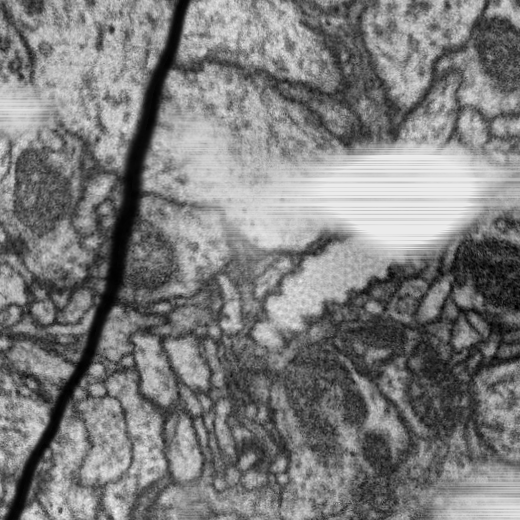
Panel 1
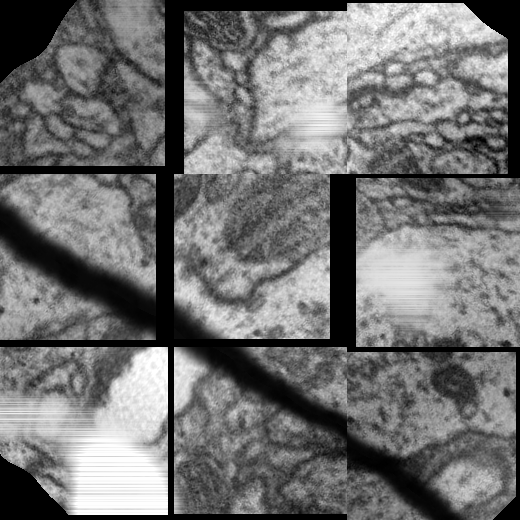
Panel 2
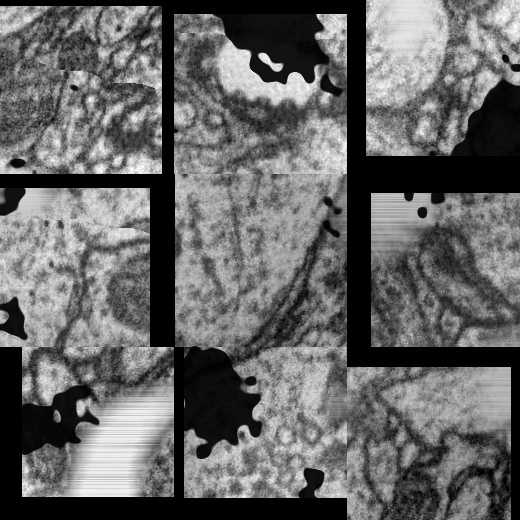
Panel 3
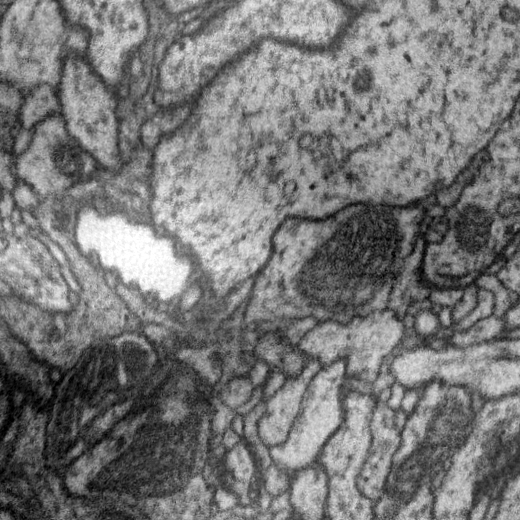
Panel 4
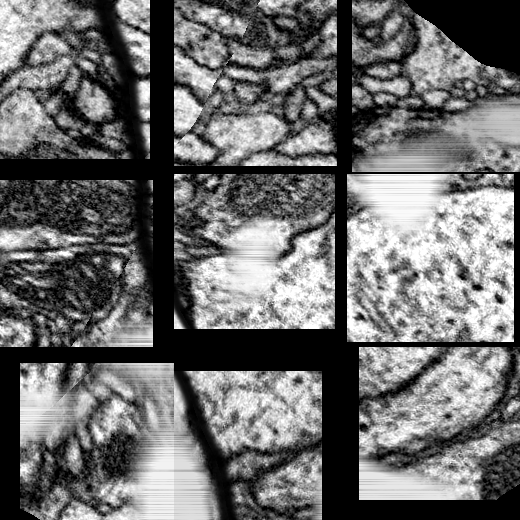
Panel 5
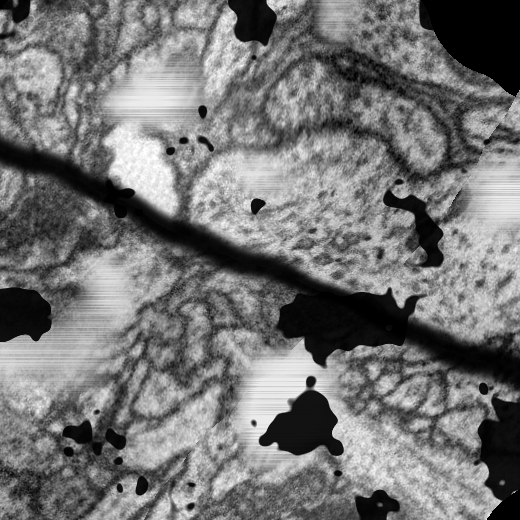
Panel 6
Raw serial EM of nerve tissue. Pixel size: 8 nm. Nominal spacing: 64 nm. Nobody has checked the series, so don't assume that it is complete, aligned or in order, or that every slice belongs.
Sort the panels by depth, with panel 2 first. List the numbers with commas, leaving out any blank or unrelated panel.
2, 3, 6, 4, 5, 1

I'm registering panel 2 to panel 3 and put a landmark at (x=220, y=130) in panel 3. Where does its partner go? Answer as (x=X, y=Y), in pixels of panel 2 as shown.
(x=82, y=365)

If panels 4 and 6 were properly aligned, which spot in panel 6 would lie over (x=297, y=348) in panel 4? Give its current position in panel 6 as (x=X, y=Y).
(x=226, y=329)

